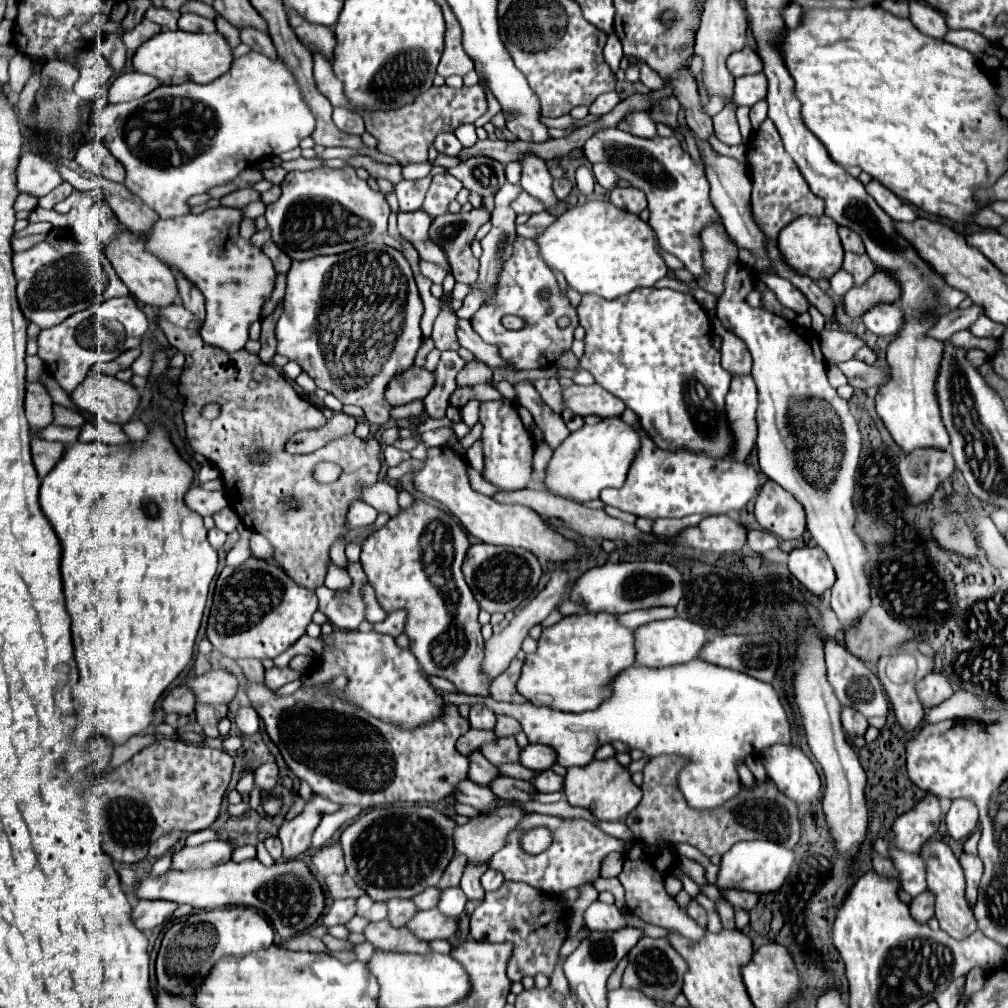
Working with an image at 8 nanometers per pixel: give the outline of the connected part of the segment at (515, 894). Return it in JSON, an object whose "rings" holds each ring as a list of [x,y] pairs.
{"rings":[[[503,882],[501,888],[485,892],[483,902],[471,914],[471,936],[477,942],[511,942],[513,954],[509,958],[507,976],[519,982],[525,976],[545,974],[551,978],[557,962],[559,948],[567,938],[571,908],[561,896],[541,892],[523,882]]]}

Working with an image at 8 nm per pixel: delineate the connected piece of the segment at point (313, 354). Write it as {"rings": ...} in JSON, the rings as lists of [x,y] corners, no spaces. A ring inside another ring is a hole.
{"rings":[[[365,244],[363,248],[355,248],[355,250],[347,250],[347,252],[341,252],[341,254],[335,254],[335,256],[315,256],[315,258],[309,258],[309,260],[295,260],[291,264],[291,270],[289,270],[289,276],[287,276],[287,292],[285,292],[285,310],[277,322],[277,328],[275,328],[275,338],[277,338],[277,354],[283,354],[287,356],[289,360],[297,362],[303,372],[307,372],[317,388],[323,388],[327,390],[329,394],[337,396],[343,404],[355,404],[355,406],[361,406],[363,412],[365,412],[365,418],[367,422],[371,424],[385,424],[389,422],[389,412],[391,412],[391,404],[385,400],[385,390],[387,390],[387,384],[389,380],[399,374],[399,372],[405,372],[407,368],[413,366],[413,360],[415,360],[415,354],[419,350],[419,344],[423,342],[423,336],[421,336],[421,328],[419,328],[419,322],[421,322],[421,314],[423,314],[423,302],[421,302],[421,296],[419,296],[419,290],[415,286],[415,278],[413,278],[413,272],[411,272],[411,266],[409,262],[405,260],[405,256],[391,248],[391,246],[385,246],[385,244]]]}

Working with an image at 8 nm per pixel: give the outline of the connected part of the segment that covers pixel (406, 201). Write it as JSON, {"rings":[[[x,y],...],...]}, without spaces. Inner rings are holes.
{"rings":[[[435,166],[425,178],[419,178],[419,180],[401,180],[401,182],[395,186],[395,196],[397,196],[397,200],[399,200],[399,208],[401,208],[403,212],[421,210],[432,177],[437,173],[443,173],[445,171],[446,169],[444,167]]]}

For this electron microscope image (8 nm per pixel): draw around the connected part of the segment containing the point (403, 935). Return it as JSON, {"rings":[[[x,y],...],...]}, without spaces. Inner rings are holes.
{"rings":[[[389,804],[381,808],[371,808],[343,830],[341,834],[343,848],[339,844],[333,844],[333,846],[323,846],[315,852],[313,870],[317,878],[325,878],[333,874],[325,880],[325,890],[335,900],[337,898],[359,898],[365,892],[373,900],[389,900],[387,906],[389,906],[391,922],[389,920],[371,922],[363,930],[365,938],[375,946],[375,950],[429,954],[431,952],[429,942],[437,938],[451,938],[459,928],[459,920],[445,916],[439,908],[419,912],[413,900],[401,900],[401,898],[413,898],[429,886],[439,886],[439,880],[455,854],[455,846],[453,846],[455,828],[457,828],[457,822],[441,814],[433,806]],[[343,852],[345,852],[345,862],[343,862]],[[345,864],[347,864],[347,874],[343,874]],[[391,924],[401,926],[401,928],[395,928]]]}

